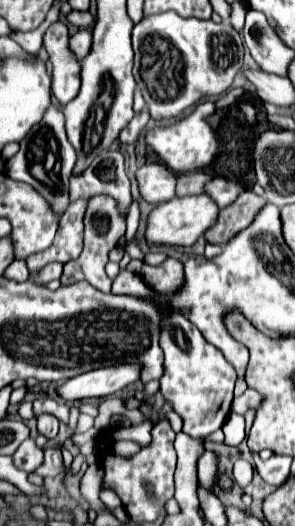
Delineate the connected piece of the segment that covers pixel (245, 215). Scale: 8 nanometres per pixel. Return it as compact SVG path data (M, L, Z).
M252 190L242 192L234 204L220 210L216 224L204 234L206 240L210 244L226 244L232 240L232 236L236 236L236 232L242 232L248 228L248 224L252 224L256 212L260 212L260 206L264 206L264 202L266 200Z

